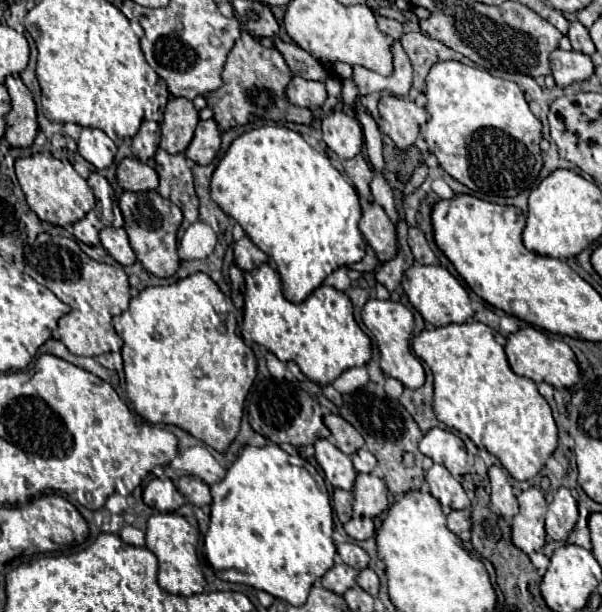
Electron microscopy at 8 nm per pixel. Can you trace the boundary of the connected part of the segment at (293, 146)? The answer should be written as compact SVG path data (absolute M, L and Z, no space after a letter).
M261 126L261 128L253 128L249 132L243 132L241 136L237 136L233 140L233 144L229 146L229 150L225 152L225 156L221 158L221 162L217 164L213 176L211 176L211 198L219 204L219 208L235 218L241 228L245 230L245 234L253 240L255 246L259 246L275 264L277 264L277 272L281 276L281 282L283 282L283 294L287 296L287 300L299 304L303 302L315 288L319 288L323 284L323 280L337 268L341 266L349 266L349 264L355 264L359 262L363 256L365 256L365 240L363 240L363 234L359 230L359 218L361 218L361 206L359 206L359 198L357 198L357 192L353 188L351 182L347 182L347 178L337 170L333 168L333 164L329 162L329 158L323 154L323 152L317 152L313 146L309 146L301 134L285 128L285 126Z

